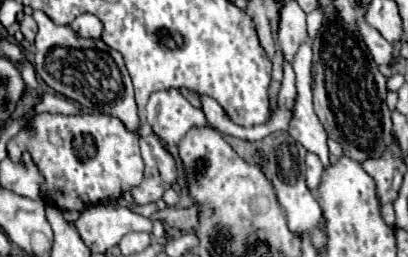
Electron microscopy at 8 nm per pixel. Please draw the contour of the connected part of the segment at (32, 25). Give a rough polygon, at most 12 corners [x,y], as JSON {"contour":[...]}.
{"contour":[[24,16],[20,30],[28,42],[34,42],[38,26],[32,16]]}

